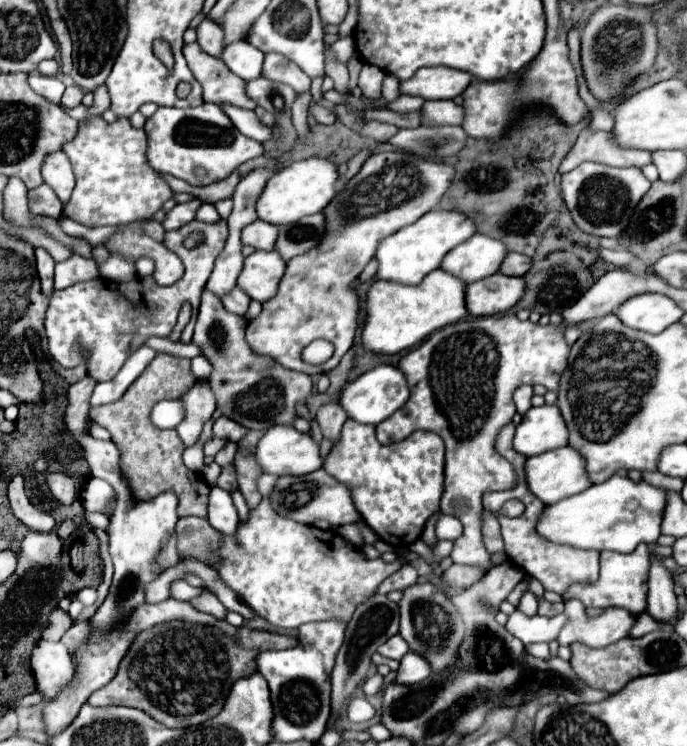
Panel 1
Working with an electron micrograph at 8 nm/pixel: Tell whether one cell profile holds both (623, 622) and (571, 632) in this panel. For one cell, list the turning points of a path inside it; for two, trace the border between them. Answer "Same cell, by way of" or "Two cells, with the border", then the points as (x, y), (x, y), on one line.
Same cell, by way of (597, 629)

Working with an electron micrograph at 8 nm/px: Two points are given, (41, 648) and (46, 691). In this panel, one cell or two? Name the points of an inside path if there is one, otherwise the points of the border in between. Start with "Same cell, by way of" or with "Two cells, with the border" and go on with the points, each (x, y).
Same cell, by way of (51, 670)

